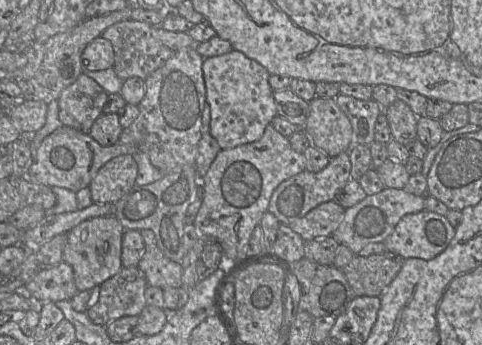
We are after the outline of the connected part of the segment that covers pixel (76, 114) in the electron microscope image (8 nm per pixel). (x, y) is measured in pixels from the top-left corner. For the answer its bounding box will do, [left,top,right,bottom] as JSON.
[58,72,109,132]

